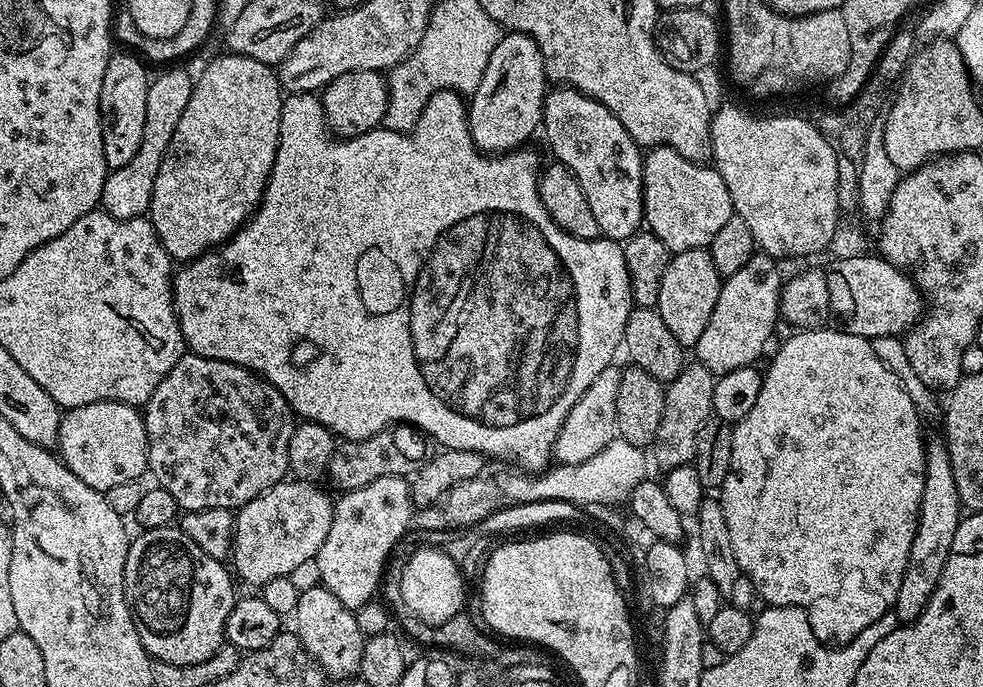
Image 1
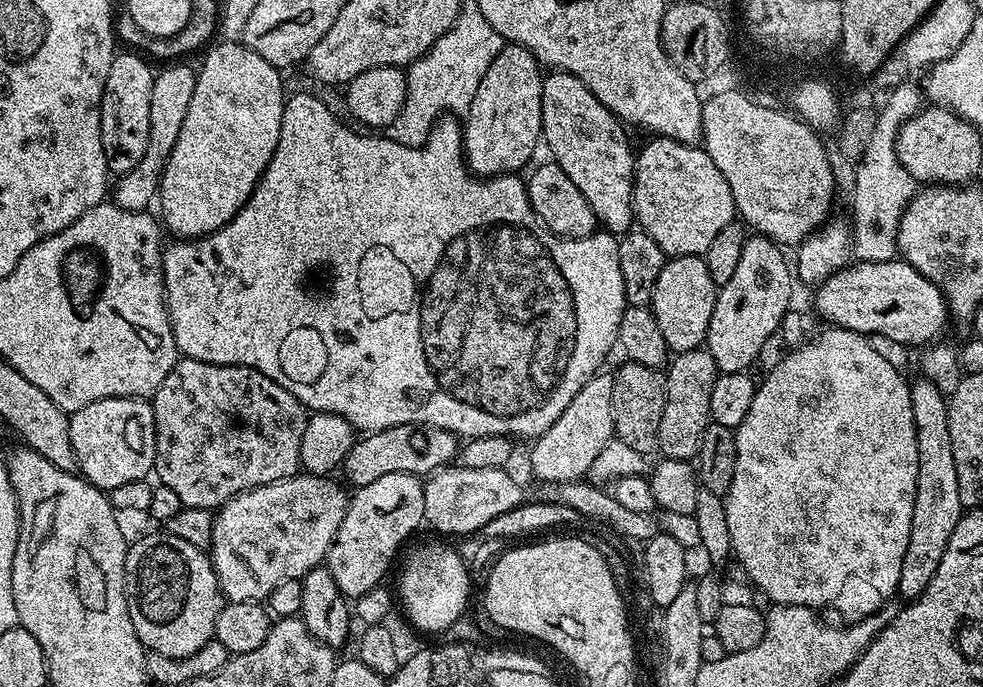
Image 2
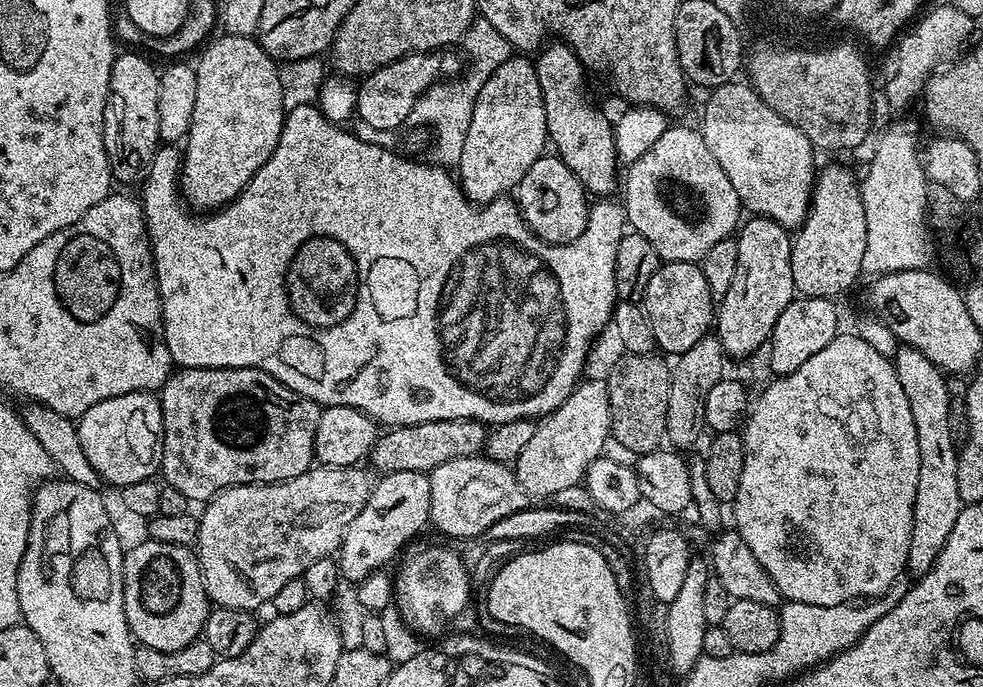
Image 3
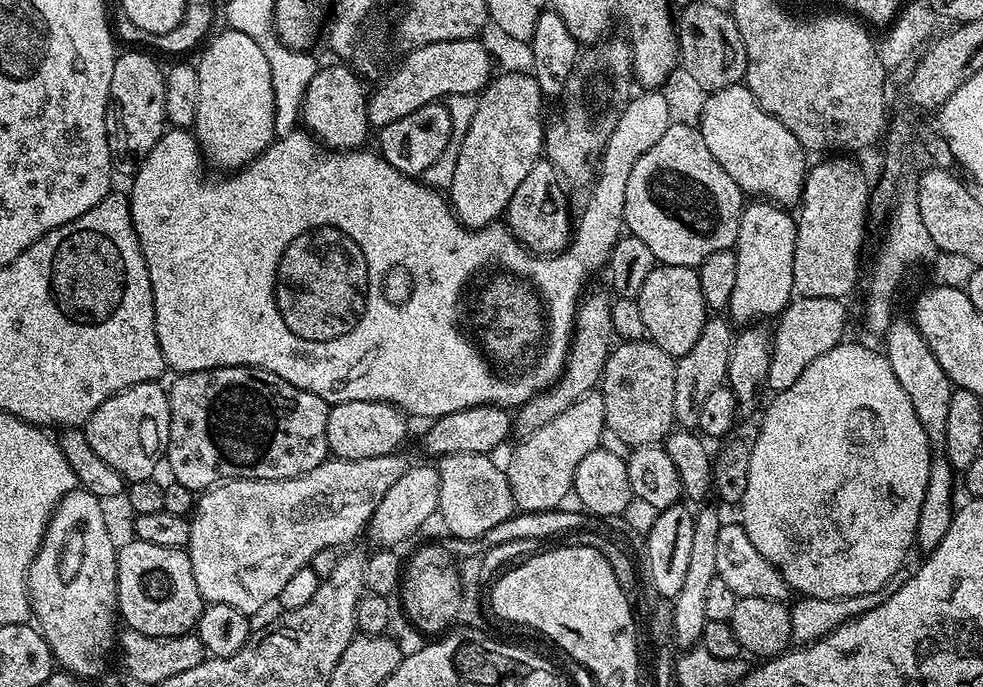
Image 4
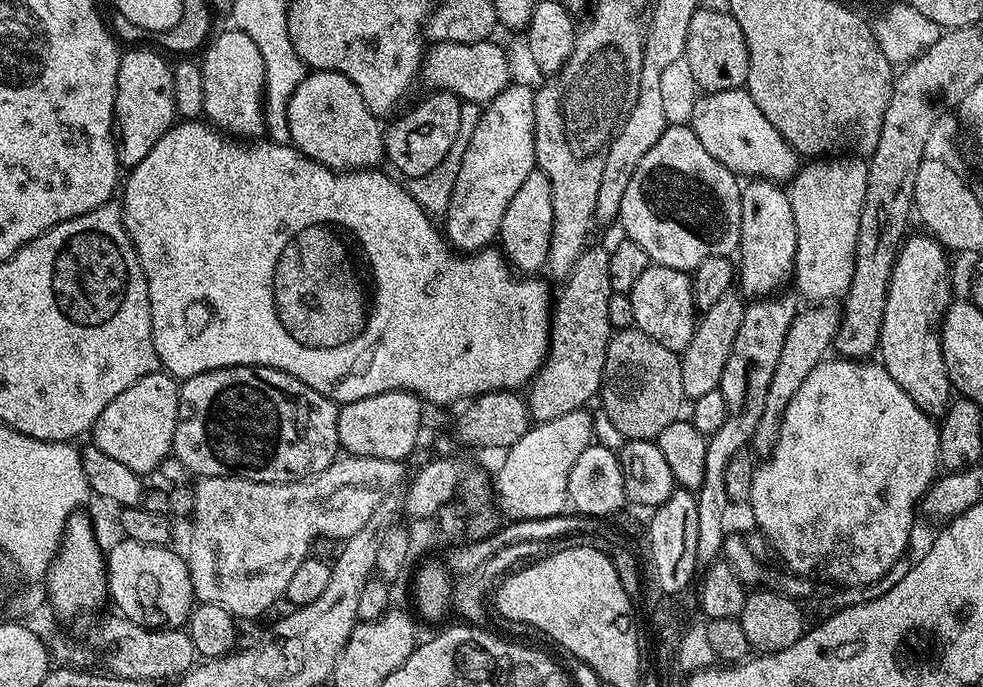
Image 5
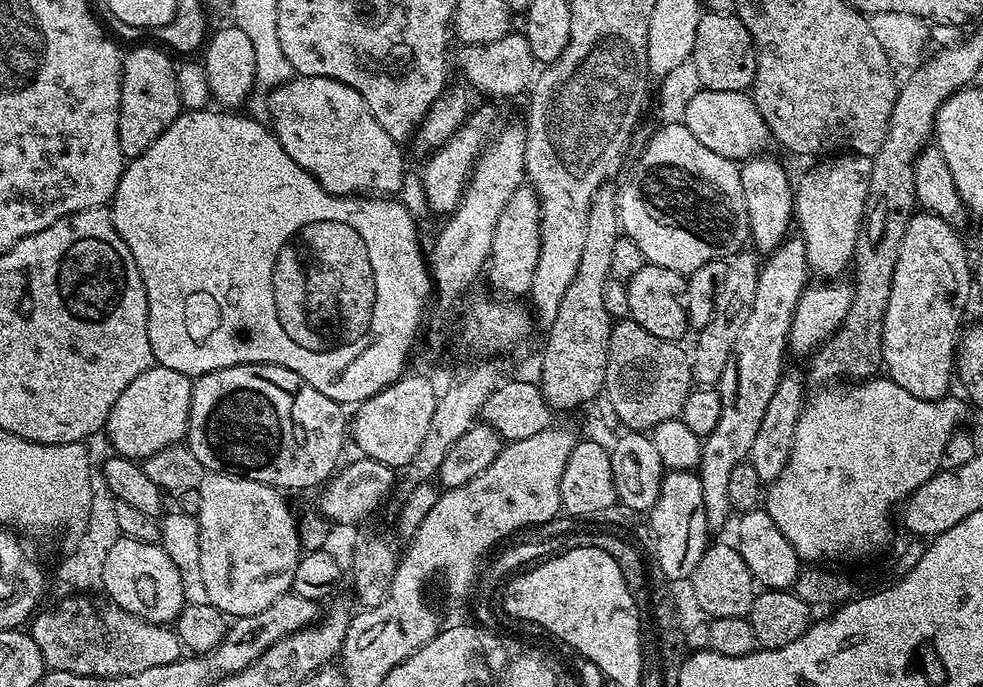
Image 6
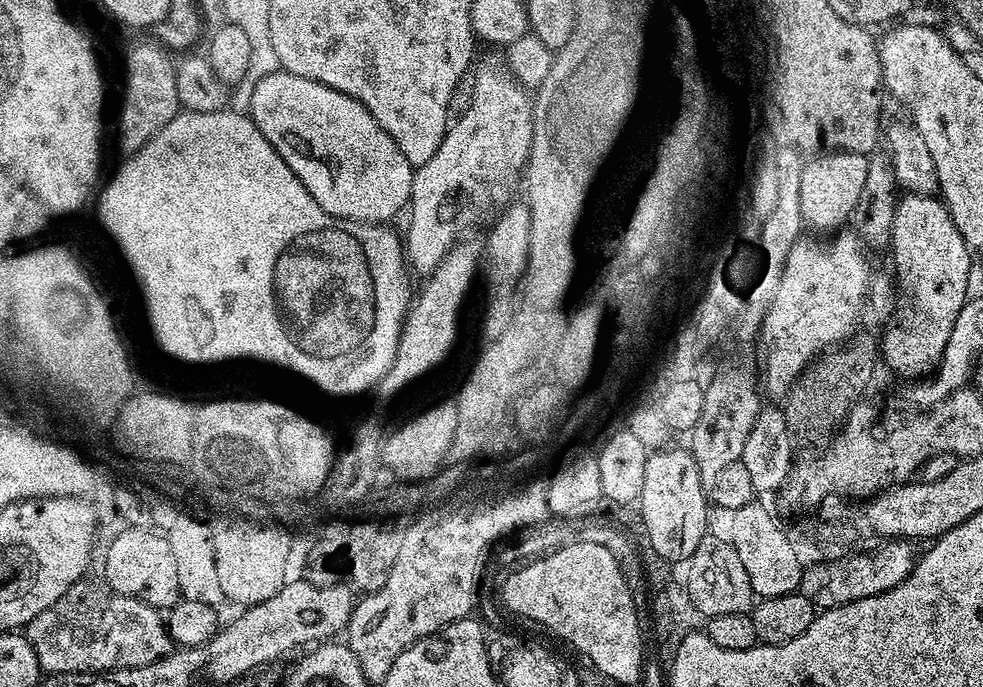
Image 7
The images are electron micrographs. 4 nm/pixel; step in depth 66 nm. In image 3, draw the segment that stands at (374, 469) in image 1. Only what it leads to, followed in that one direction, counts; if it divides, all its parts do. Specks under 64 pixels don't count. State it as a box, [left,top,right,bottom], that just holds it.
[370,420,489,474]

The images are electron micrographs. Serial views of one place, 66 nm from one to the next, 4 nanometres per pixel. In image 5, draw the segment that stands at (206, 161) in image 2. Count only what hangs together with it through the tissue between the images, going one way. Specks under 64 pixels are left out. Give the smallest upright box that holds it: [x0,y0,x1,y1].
[199,30,265,137]

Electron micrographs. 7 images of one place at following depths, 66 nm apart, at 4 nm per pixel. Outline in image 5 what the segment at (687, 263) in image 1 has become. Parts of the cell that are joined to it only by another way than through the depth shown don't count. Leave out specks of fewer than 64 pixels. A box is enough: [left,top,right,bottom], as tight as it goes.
[627,263,698,353]

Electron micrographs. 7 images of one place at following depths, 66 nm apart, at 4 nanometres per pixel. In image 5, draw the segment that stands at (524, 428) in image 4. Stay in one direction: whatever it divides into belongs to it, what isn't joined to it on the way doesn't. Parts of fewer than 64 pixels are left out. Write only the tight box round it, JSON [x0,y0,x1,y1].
[526,244,614,424]

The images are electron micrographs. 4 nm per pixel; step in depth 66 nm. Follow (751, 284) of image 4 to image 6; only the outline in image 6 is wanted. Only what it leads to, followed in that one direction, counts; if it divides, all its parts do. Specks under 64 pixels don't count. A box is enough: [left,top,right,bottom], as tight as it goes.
[740,154,794,253]

